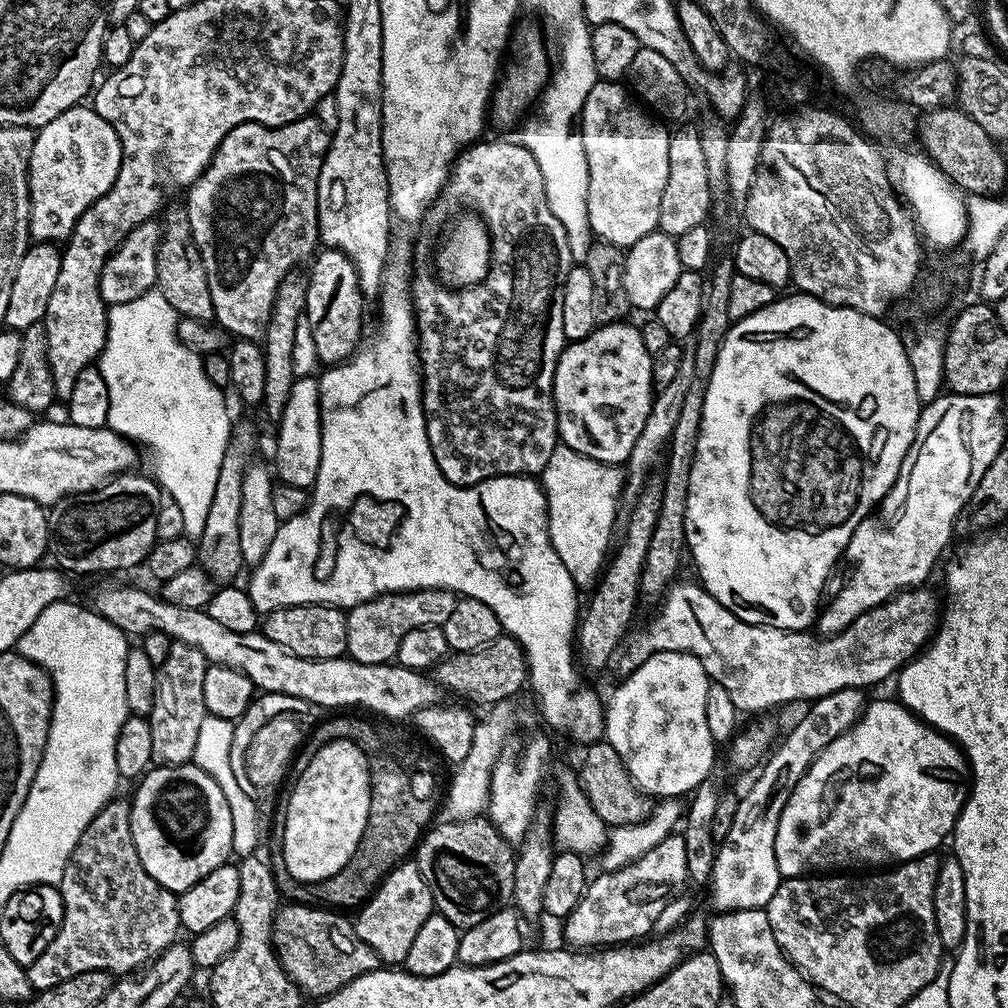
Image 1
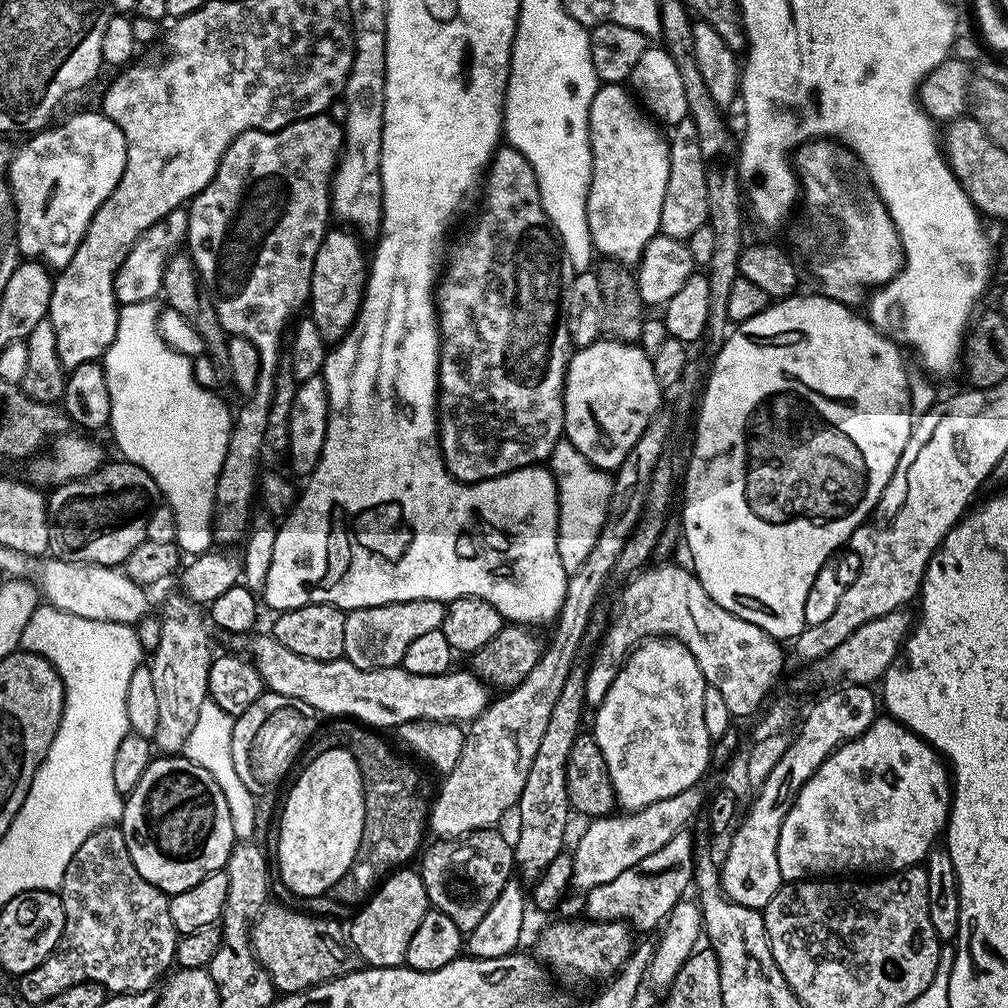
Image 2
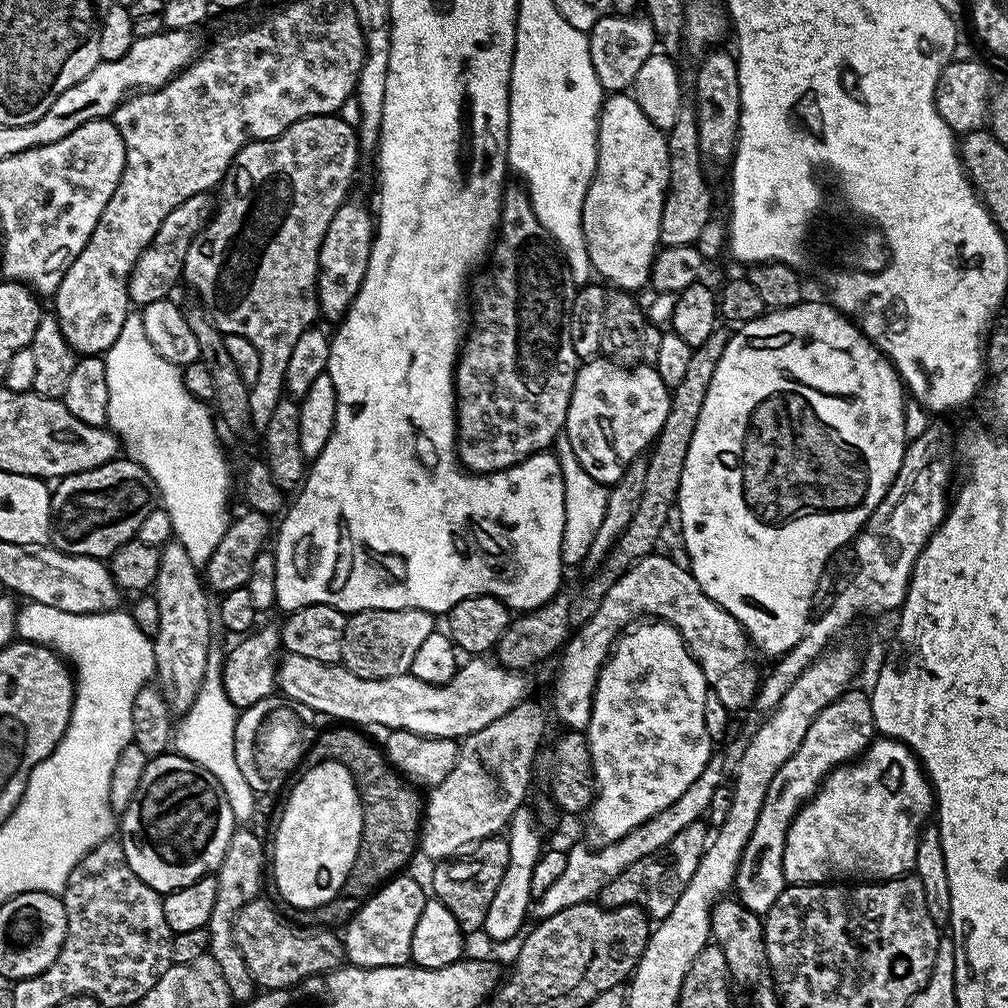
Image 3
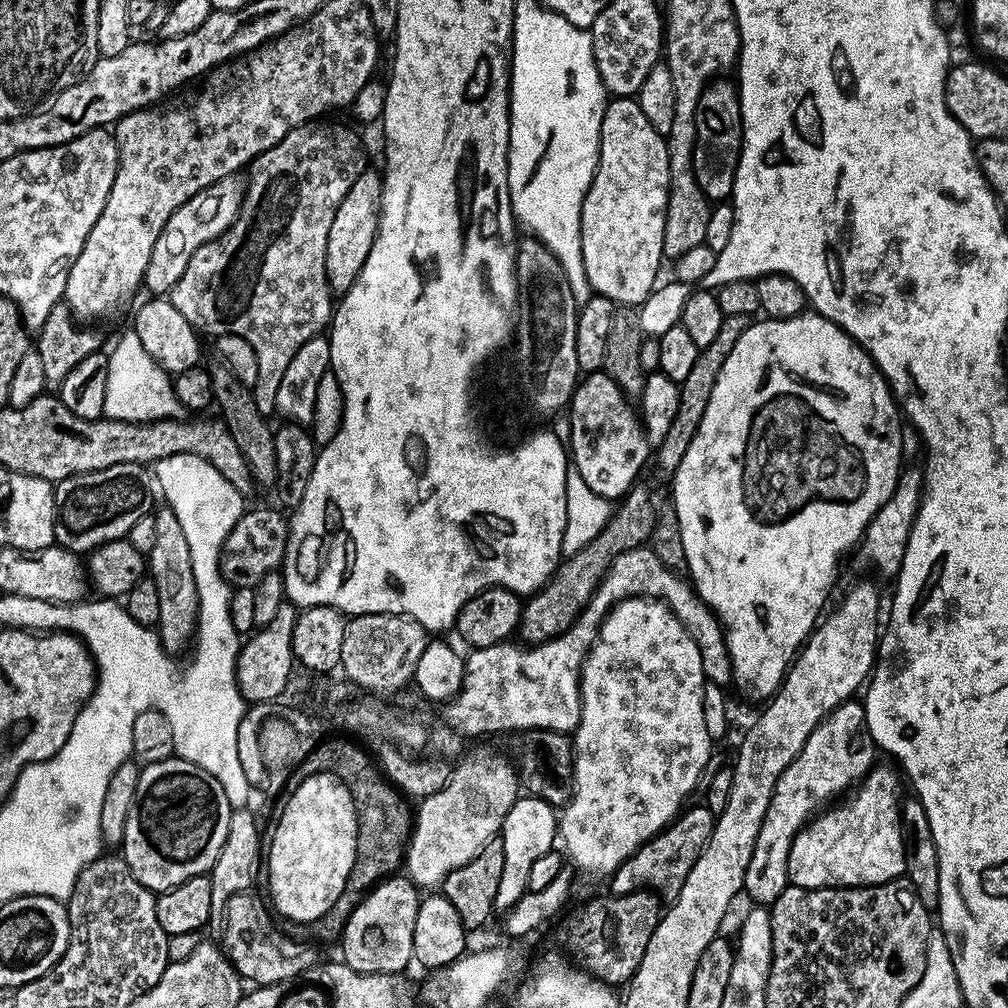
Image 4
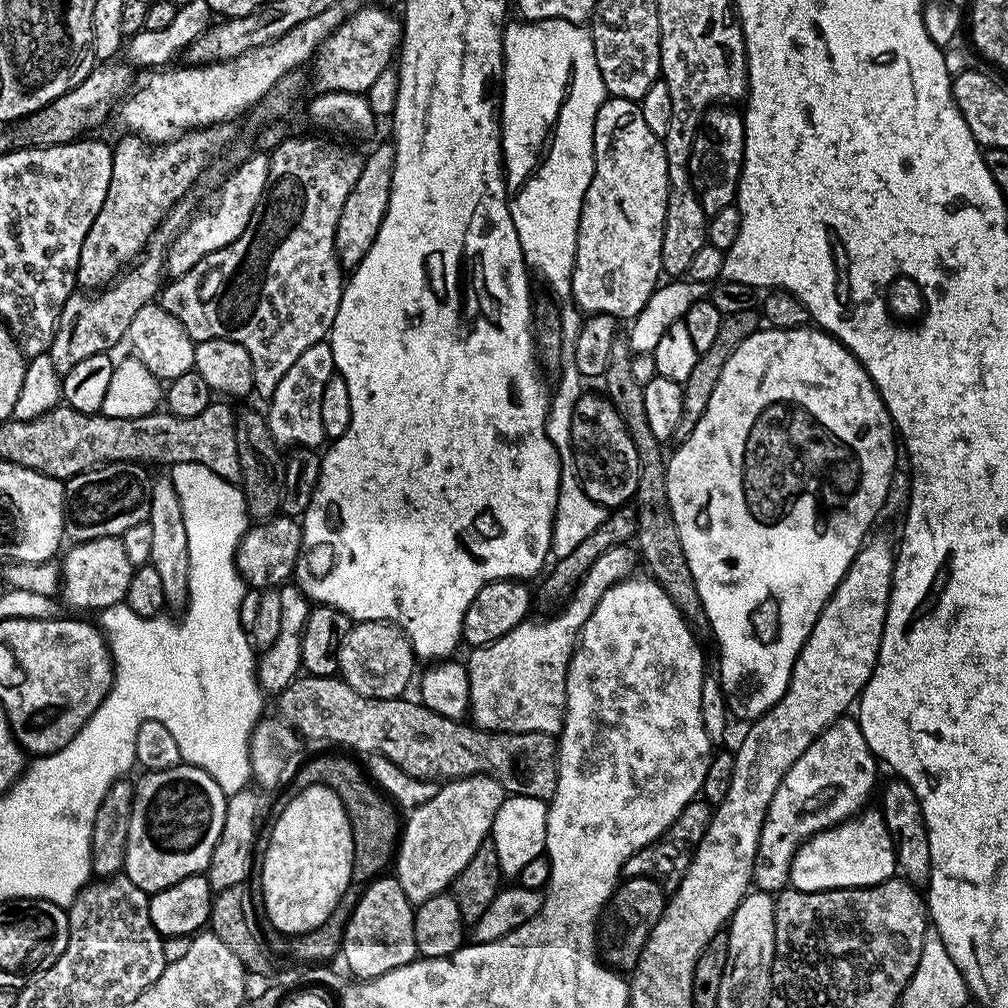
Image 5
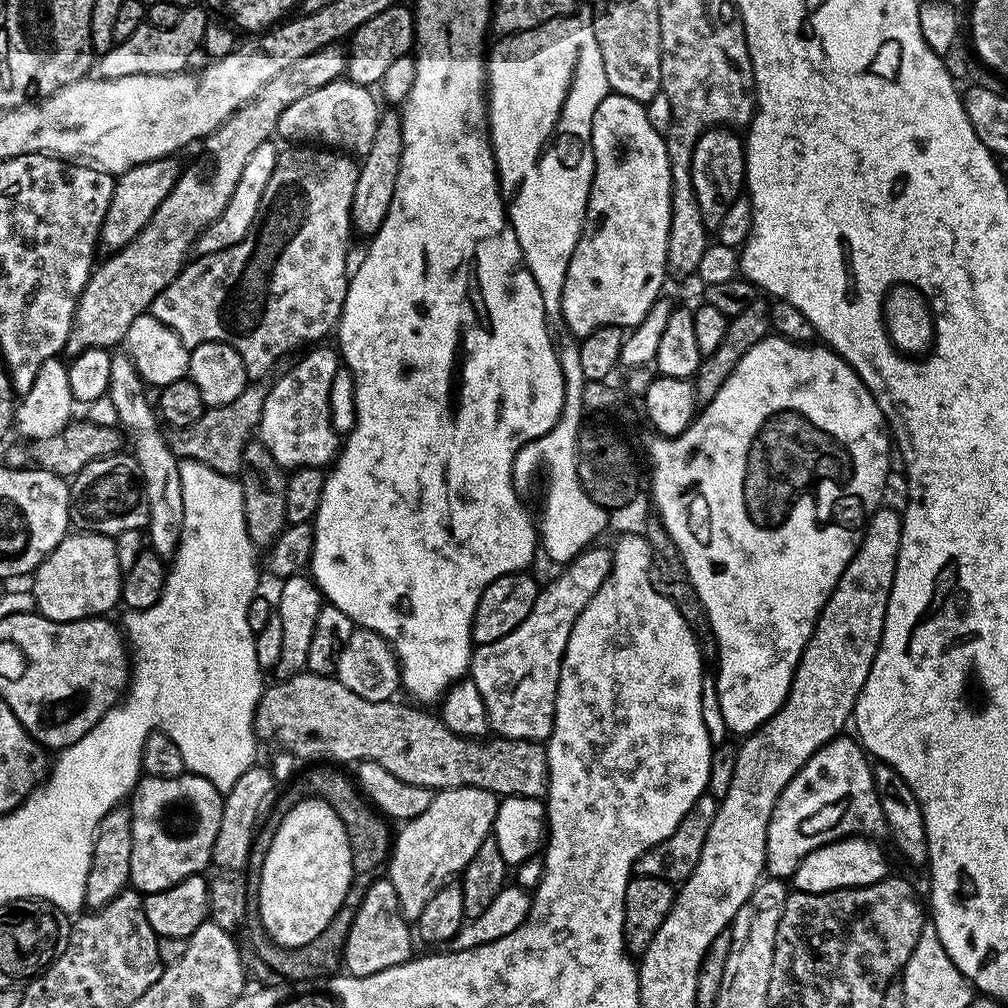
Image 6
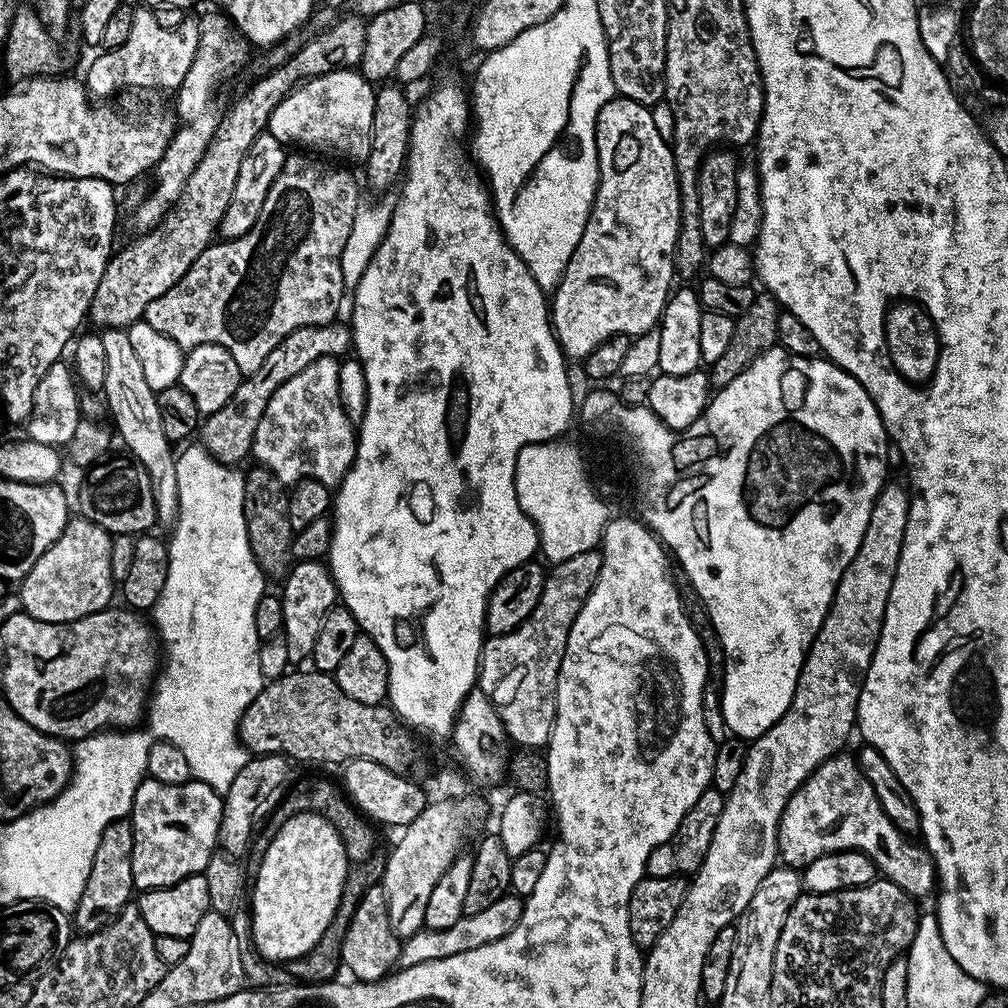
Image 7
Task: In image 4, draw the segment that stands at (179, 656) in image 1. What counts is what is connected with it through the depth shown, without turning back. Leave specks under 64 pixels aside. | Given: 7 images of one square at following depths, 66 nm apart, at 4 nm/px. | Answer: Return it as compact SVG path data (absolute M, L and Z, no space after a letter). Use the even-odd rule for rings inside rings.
M160 506L155 509L154 515L158 531L154 550L146 553L146 568L154 586L158 586L160 640L167 652L177 654L184 647L187 649L196 635L196 619L200 613L198 586L194 582L194 566L190 563L190 545L186 543L186 533L178 522L178 514L174 514L170 507Z

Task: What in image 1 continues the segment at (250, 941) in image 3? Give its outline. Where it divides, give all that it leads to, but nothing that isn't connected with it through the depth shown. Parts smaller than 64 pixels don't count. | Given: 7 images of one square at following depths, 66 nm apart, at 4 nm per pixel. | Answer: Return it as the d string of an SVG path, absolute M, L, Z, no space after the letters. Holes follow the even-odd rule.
M281 903L272 923L272 946L276 950L276 957L305 997L329 996L342 990L342 986L354 978L381 967L382 962L374 950L370 950L370 946L358 938L353 921L344 917L347 915L324 906L308 904Z

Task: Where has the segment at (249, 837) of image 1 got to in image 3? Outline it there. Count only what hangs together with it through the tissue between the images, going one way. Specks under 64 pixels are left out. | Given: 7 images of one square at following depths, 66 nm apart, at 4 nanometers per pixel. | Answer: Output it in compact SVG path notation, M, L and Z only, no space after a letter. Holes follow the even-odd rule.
M216 654L209 655L208 669L204 675L202 686L189 706L188 711L179 717L174 728L174 748L179 755L187 760L193 760L198 766L210 770L214 778L222 786L226 794L226 802L230 802L230 810L237 822L248 822L256 812L258 793L254 791L250 782L242 774L238 766L238 758L234 758L234 730L238 710L226 698L226 690L222 686L220 677L221 657Z

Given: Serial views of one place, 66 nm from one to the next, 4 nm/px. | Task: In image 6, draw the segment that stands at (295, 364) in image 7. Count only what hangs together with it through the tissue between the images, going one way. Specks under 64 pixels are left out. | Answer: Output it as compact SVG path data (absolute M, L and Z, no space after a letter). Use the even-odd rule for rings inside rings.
M252 382L238 394L238 398L234 398L234 402L226 402L226 406L217 408L205 407L202 418L198 418L194 426L177 428L171 433L172 451L181 461L205 464L223 476L239 477L242 454L257 431L267 393L268 388L263 383Z

